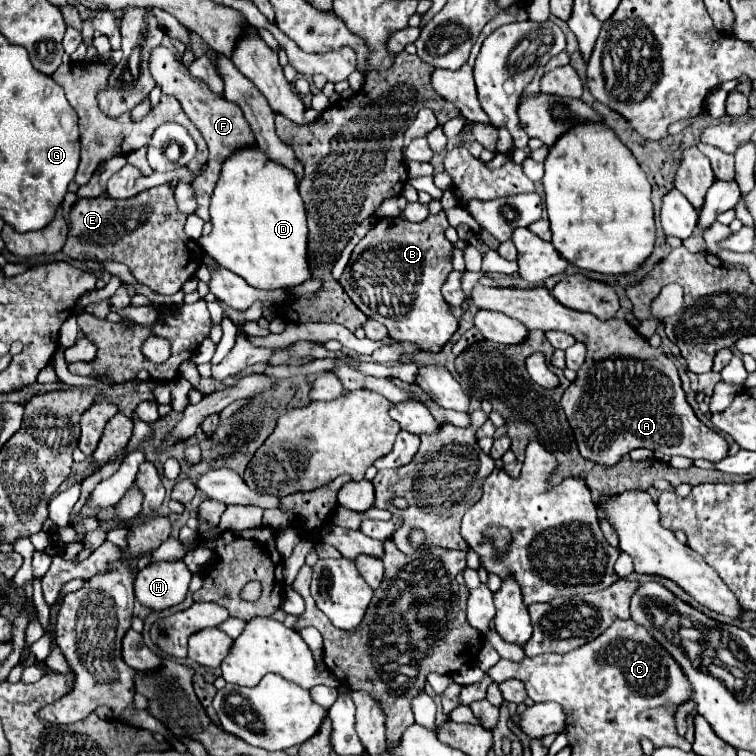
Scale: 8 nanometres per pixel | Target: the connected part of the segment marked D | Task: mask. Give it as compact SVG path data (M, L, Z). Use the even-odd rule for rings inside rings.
M259 148L239 150L223 164L221 178L211 196L211 224L211 234L199 238L199 244L219 266L237 272L249 286L279 290L311 280L307 216L295 174L271 162Z

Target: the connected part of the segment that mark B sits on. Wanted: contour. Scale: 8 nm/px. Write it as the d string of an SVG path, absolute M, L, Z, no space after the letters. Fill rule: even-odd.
M445 212L427 216L417 224L401 218L383 218L357 244L339 278L357 308L365 312L367 318L387 326L389 338L409 342L429 354L437 354L459 328L459 320L441 296L441 286L453 270L453 244L445 238L447 226Z

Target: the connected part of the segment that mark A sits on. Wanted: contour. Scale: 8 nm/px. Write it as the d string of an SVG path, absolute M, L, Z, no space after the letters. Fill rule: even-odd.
M477 284L471 296L471 304L483 308L483 310L495 310L503 312L519 322L523 322L529 330L561 330L571 334L575 340L583 340L587 344L587 360L577 372L577 378L569 384L561 398L561 406L567 414L567 420L575 432L575 440L579 446L579 452L583 458L595 462L595 464L607 464L613 466L621 460L623 454L635 450L635 448L649 448L657 456L685 456L685 458L705 458L709 462L719 462L727 456L729 446L727 440L719 434L709 430L693 412L689 402L685 400L685 392L681 388L681 380L677 374L675 364L661 352L661 348L651 348L645 338L639 336L639 332L631 326L627 320L611 318L607 322L595 320L595 316L589 316L585 312L573 312L571 308L565 308L559 304L547 288L533 288L533 290L503 290L503 288L491 288Z

